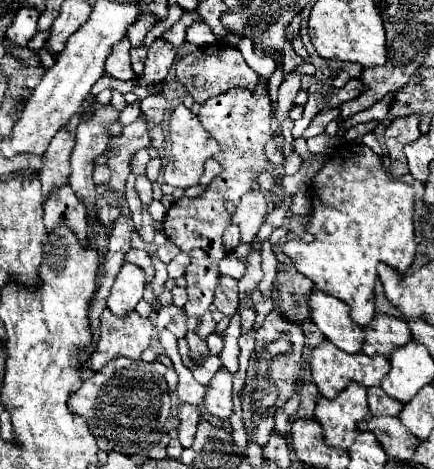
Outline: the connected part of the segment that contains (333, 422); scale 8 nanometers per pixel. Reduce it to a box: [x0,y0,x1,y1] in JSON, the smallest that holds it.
[316,382,372,452]

